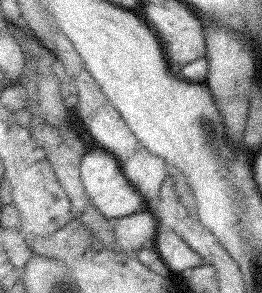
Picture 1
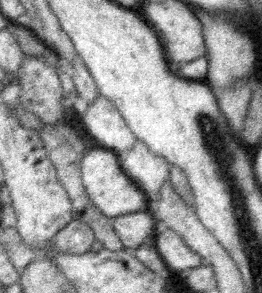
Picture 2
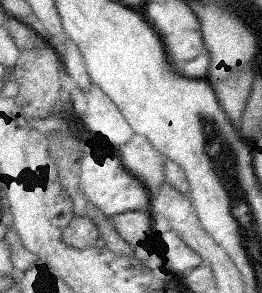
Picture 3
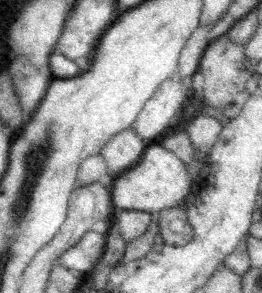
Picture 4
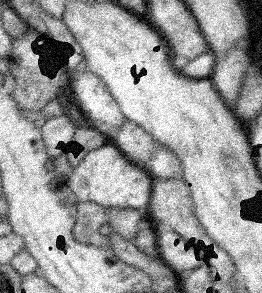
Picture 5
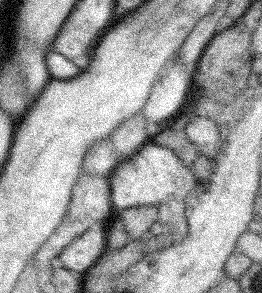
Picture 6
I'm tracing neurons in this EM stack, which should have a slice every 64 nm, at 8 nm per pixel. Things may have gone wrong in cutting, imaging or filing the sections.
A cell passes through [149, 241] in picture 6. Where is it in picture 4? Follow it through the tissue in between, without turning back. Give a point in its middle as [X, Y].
[175, 231]

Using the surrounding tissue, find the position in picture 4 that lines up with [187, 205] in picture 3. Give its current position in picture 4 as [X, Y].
[74, 205]

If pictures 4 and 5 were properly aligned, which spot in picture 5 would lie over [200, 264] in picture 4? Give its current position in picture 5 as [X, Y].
[61, 264]

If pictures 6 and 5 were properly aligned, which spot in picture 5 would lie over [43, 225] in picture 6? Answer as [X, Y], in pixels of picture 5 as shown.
[218, 225]

